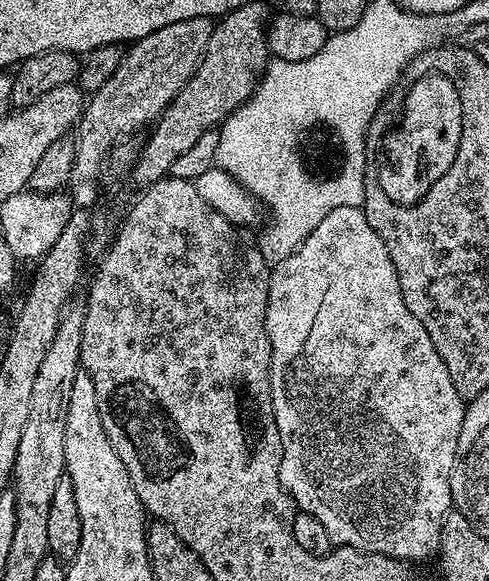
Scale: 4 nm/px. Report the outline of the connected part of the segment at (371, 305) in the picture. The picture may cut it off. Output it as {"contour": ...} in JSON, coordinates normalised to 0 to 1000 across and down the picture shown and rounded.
{"contour":[[[689,356],[689,363],[673,363],[673,370],[665,370],[665,377],[656,377],[656,384],[648,384],[648,391],[640,391],[640,398],[632,398],[626,411],[577,453],[554,463],[554,492],[550,494],[550,522],[546,523],[546,582],[554,592],[554,685],[562,702],[566,742],[575,749],[575,762],[579,764],[579,788],[575,790],[571,823],[579,826],[579,840],[593,849],[595,857],[603,861],[605,871],[622,883],[648,886],[648,895],[665,905],[665,914],[673,914],[679,940],[740,945],[746,952],[777,952],[789,959],[810,959],[812,964],[834,969],[865,966],[871,959],[888,960],[898,948],[906,897],[926,876],[922,806],[930,802],[935,756],[943,749],[951,692],[943,680],[935,680],[935,666],[926,666],[926,659],[918,652],[918,639],[910,632],[902,611],[894,611],[894,597],[885,597],[885,583],[877,583],[877,570],[869,570],[869,563],[840,540],[836,528],[828,528],[824,496],[816,492],[812,466],[804,460],[804,446],[796,446],[796,432],[787,425],[787,418],[779,418],[779,404],[771,404],[771,398],[763,398],[763,391],[755,391],[755,377],[746,377],[740,358]]]}

